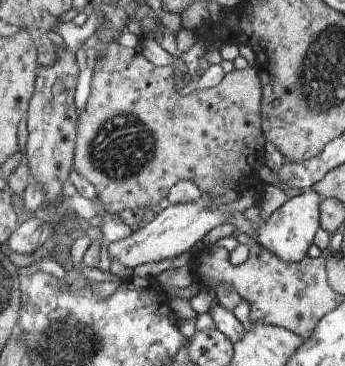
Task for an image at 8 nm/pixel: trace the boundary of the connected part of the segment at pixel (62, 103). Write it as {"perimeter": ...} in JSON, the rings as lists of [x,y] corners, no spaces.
{"perimeter":[[[55,44],[53,47],[55,47],[56,62],[49,66],[40,66],[37,93],[33,99],[31,98],[24,127],[23,147],[33,177],[42,183],[46,191],[47,204],[55,205],[62,198],[63,185],[70,183],[69,173],[71,167],[74,167],[78,139],[78,112],[73,102],[73,95],[79,83],[81,67],[77,66],[77,57],[70,47],[60,47]]]}

